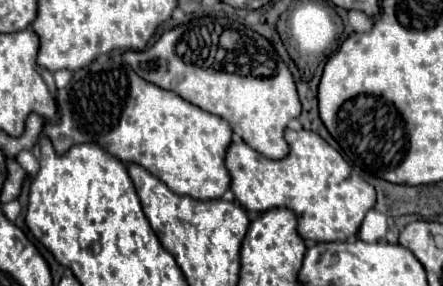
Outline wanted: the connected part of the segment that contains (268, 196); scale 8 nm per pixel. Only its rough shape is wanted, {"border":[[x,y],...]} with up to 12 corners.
{"border":[[318,133],[280,161],[226,155],[238,203],[298,215],[302,239],[354,237],[374,187]]}

